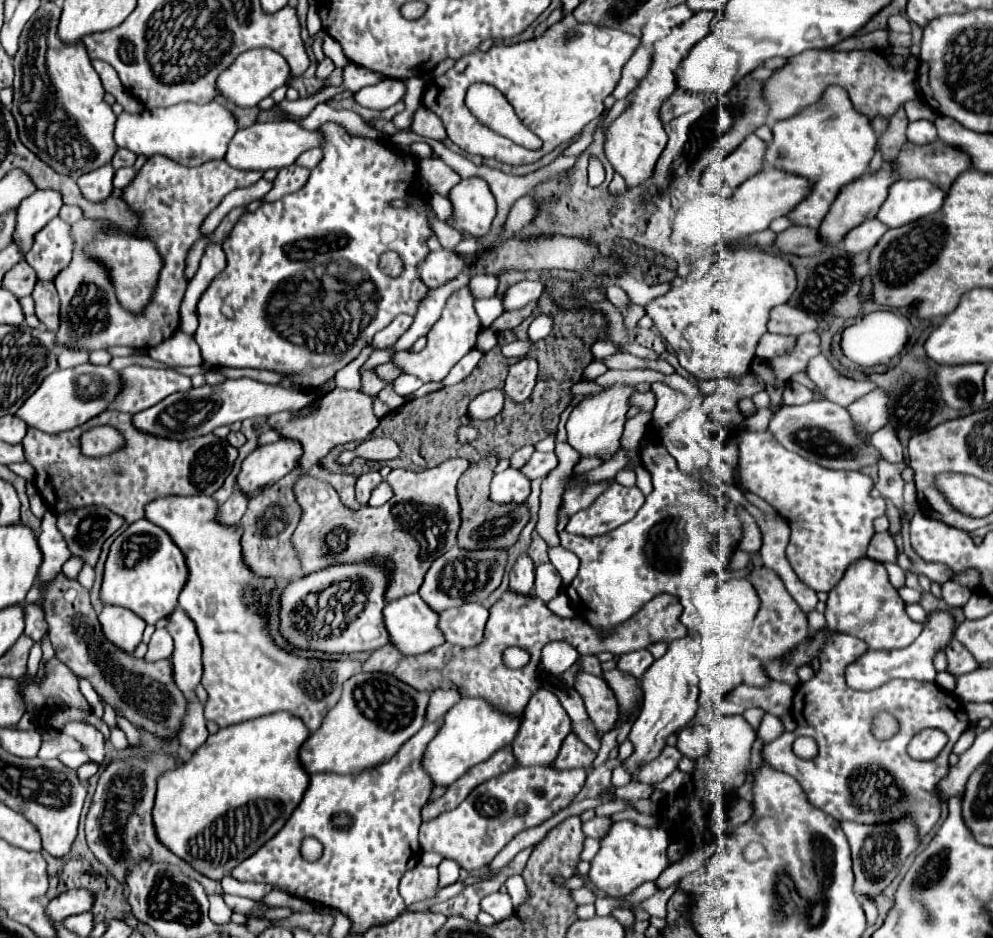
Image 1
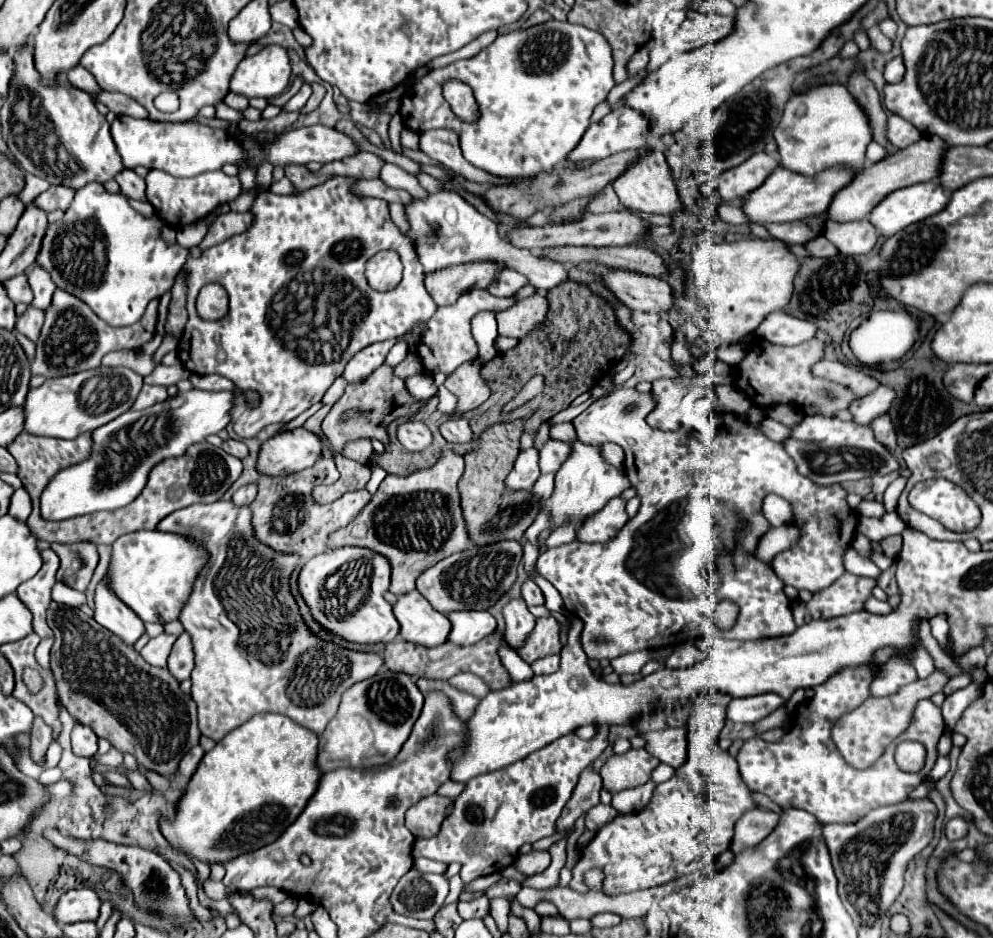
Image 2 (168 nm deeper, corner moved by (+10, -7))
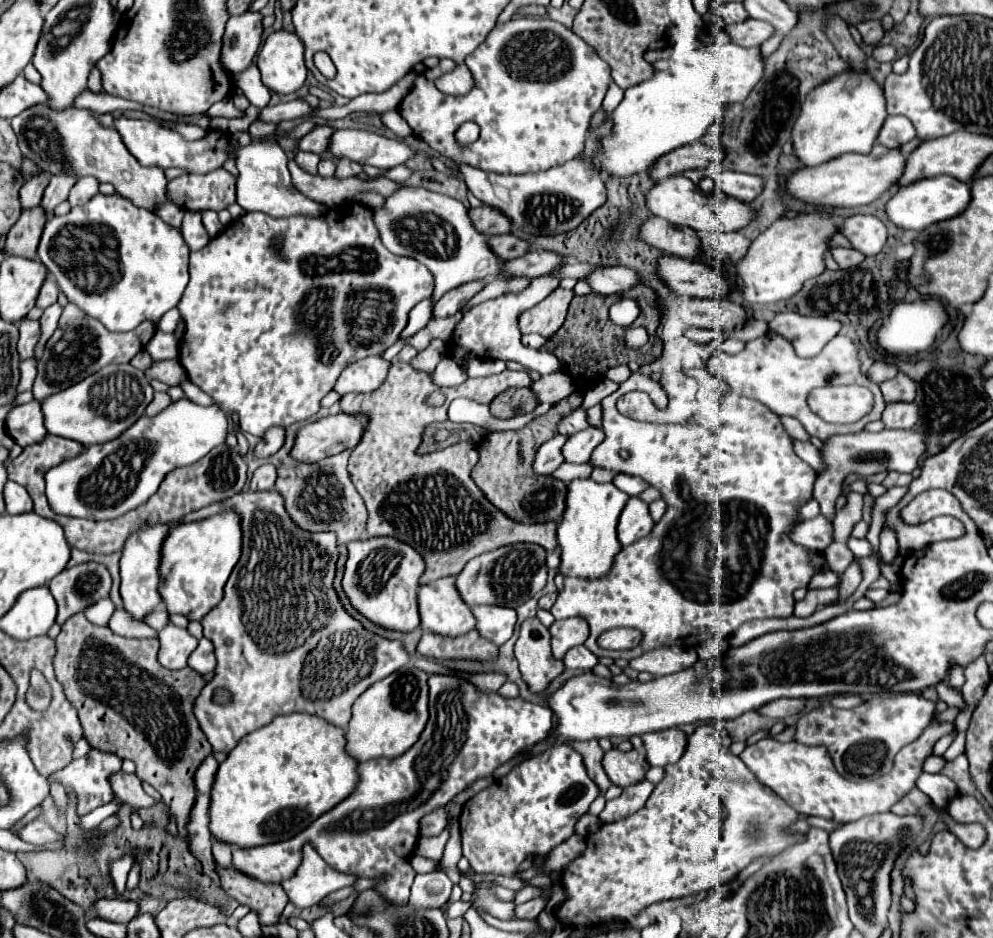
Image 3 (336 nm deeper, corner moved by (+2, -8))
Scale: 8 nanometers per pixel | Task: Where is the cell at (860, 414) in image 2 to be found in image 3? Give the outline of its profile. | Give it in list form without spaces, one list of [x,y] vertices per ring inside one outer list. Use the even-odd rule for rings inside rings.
[[[897,374],[895,378],[883,382],[879,388],[883,392],[885,404],[889,404],[889,402],[913,402],[913,398],[915,398],[915,384],[905,374]]]

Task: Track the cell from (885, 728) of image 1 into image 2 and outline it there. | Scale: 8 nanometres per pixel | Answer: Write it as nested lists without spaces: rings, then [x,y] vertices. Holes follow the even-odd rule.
[[[935,671],[931,677],[923,679],[923,681],[913,681],[905,687],[901,687],[895,695],[887,695],[887,697],[869,697],[863,705],[859,705],[857,709],[845,713],[843,717],[839,717],[833,723],[831,729],[831,739],[837,745],[841,757],[845,759],[847,765],[851,765],[853,769],[867,769],[871,767],[887,749],[887,745],[897,739],[911,723],[913,719],[913,711],[917,707],[917,703],[921,699],[929,699],[931,695],[943,691],[943,687],[947,685],[949,677]]]

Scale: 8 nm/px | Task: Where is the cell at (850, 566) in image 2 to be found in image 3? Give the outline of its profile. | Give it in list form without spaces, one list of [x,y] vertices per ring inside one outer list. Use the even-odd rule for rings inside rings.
[[[855,558],[855,560],[849,564],[849,568],[845,570],[845,578],[843,578],[843,582],[841,582],[841,590],[839,590],[841,602],[847,600],[847,598],[855,592],[855,588],[861,584],[861,580],[863,580],[861,564],[859,564],[859,560]]]

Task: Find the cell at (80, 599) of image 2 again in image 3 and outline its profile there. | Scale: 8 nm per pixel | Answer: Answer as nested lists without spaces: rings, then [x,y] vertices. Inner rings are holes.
[[[105,598],[105,600],[99,600],[99,602],[93,604],[93,606],[83,608],[83,614],[85,614],[93,624],[97,624],[97,626],[107,626],[113,610],[115,610],[113,602],[111,602],[109,598]]]

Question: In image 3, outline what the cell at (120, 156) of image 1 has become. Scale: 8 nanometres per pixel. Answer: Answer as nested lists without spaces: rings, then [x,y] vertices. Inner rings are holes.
[[[165,204],[165,206],[157,206],[157,212],[155,214],[159,214],[167,224],[171,224],[171,226],[175,226],[175,228],[179,228],[181,226],[181,220],[183,220],[183,210],[179,208],[179,206],[173,206],[173,204]]]

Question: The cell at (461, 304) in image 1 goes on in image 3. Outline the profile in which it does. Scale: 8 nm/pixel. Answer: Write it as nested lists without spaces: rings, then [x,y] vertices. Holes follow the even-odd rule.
[[[545,274],[541,278],[533,278],[533,282],[529,284],[529,288],[523,290],[523,292],[519,292],[519,294],[505,294],[505,296],[481,302],[477,306],[471,306],[469,310],[463,312],[461,322],[453,330],[449,354],[453,354],[457,348],[461,348],[461,350],[471,352],[471,354],[475,354],[479,358],[515,360],[515,362],[523,364],[525,368],[529,368],[533,372],[539,372],[541,376],[549,374],[549,372],[555,372],[555,370],[561,370],[559,360],[551,352],[539,352],[539,350],[525,348],[521,344],[521,332],[519,332],[519,326],[517,326],[517,316],[521,312],[533,308],[541,300],[545,300],[557,286],[559,286],[559,280],[553,278],[551,274]]]

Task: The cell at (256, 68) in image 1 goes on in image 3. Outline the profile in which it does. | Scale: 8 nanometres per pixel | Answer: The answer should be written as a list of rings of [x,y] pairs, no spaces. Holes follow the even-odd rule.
[[[287,30],[273,32],[257,56],[261,82],[275,94],[297,92],[307,76],[303,62],[303,44],[297,34]]]

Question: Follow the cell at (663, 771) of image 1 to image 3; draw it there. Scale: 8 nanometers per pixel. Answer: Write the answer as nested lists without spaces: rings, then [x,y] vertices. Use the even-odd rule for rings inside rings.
[[[613,748],[613,750],[605,752],[603,768],[615,786],[627,788],[627,786],[633,786],[633,784],[645,780],[649,762],[643,752],[637,752],[637,750],[621,752],[621,750]]]

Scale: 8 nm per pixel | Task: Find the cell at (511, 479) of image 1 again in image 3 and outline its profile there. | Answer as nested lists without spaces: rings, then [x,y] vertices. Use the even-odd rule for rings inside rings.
[[[555,436],[549,442],[541,444],[537,448],[537,454],[535,454],[535,460],[533,460],[533,472],[541,474],[541,476],[551,474],[563,462],[561,448],[563,448],[565,440],[567,440],[567,436]]]

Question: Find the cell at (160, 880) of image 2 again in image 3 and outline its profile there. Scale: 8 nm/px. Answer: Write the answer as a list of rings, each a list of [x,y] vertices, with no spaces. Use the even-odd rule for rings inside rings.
[[[35,820],[19,832],[19,838],[29,844],[35,844],[35,846],[45,846],[51,842],[65,840],[65,834],[59,834],[57,830],[53,830],[45,820]]]

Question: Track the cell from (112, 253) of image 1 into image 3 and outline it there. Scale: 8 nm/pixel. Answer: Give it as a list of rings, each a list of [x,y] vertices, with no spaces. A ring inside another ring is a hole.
[[[97,192],[93,196],[93,200],[89,200],[85,206],[75,206],[71,208],[69,214],[61,216],[53,216],[49,218],[49,222],[45,224],[41,242],[39,242],[39,260],[45,264],[45,268],[55,276],[59,288],[65,292],[65,296],[69,298],[69,302],[77,304],[87,316],[93,316],[97,320],[101,320],[111,332],[129,332],[135,326],[139,326],[143,320],[153,320],[157,322],[169,308],[175,308],[181,300],[181,294],[189,282],[189,246],[185,244],[181,232],[169,224],[165,224],[157,214],[153,214],[151,210],[141,210],[139,206],[133,206],[133,202],[121,198],[121,194],[111,194],[105,196],[101,192]]]

